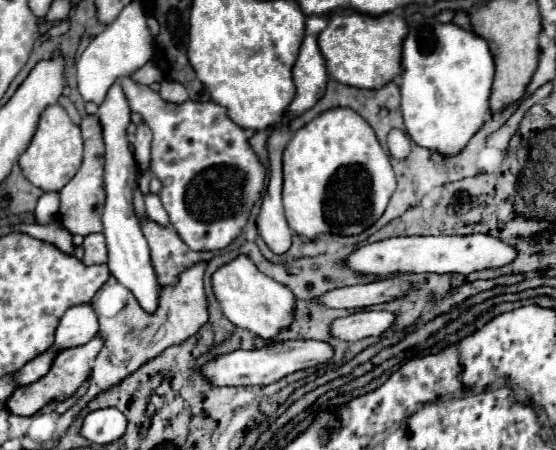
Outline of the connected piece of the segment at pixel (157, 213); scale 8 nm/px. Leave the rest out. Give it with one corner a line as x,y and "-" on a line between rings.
148,193
148,195
144,197
144,201
146,201
146,215
148,215
152,221
156,221
158,225
168,225
168,223
170,223
170,221
168,221
168,213
164,211
158,195

